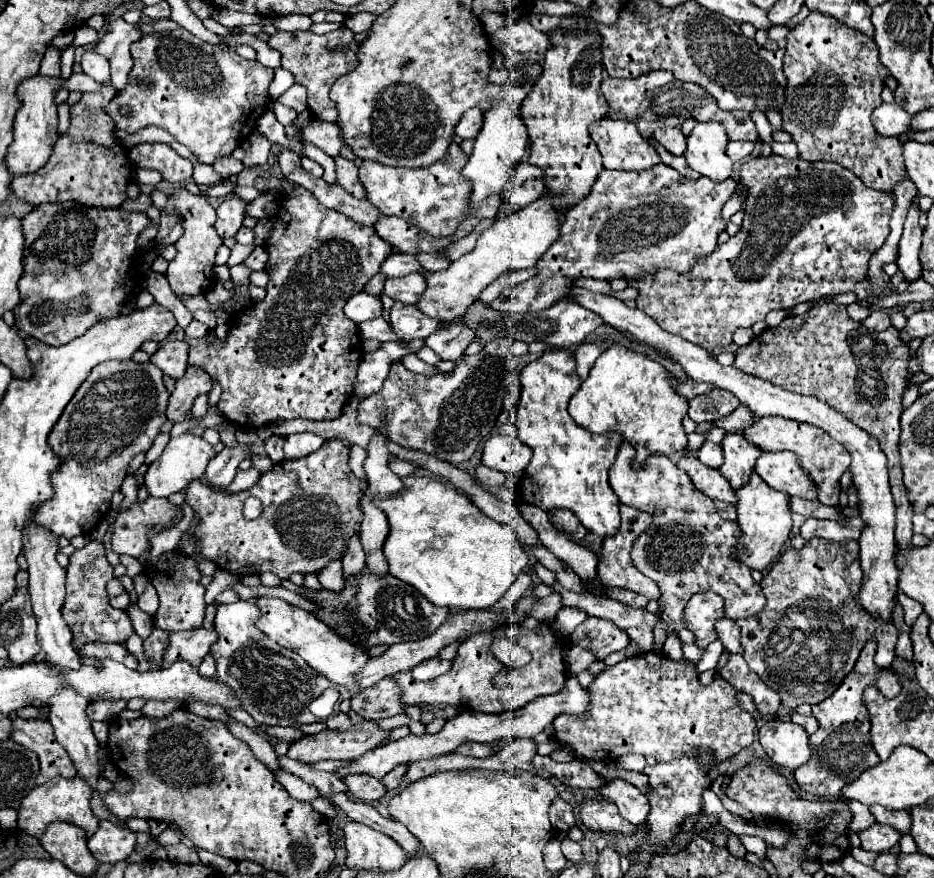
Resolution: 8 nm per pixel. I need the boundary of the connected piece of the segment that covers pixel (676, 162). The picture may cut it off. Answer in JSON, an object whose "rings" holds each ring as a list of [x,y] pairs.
{"rings":[[[654,144],[654,146],[656,146],[656,152],[660,154],[660,158],[662,158],[662,162],[664,162],[666,166],[672,166],[674,170],[678,170],[680,174],[684,174],[684,176],[688,176],[688,178],[700,178],[700,174],[694,172],[694,170],[686,164],[686,158],[684,158],[684,156],[672,156],[670,152],[664,150],[664,146],[658,146],[658,144]]]}

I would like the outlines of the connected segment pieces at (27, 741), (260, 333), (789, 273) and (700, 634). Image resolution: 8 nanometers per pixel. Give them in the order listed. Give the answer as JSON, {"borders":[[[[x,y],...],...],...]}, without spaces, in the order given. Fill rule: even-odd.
{"borders":[[[[12,714],[12,720],[14,720],[12,740],[22,744],[24,748],[36,752],[36,756],[40,760],[40,774],[36,778],[38,786],[46,784],[54,776],[72,778],[76,774],[76,768],[70,760],[68,752],[64,752],[64,748],[54,738],[52,724],[38,720],[38,718],[22,720],[14,714]]],[[[294,184],[294,188],[296,188],[296,194],[292,194],[292,196],[288,196],[284,202],[282,202],[282,206],[280,206],[280,210],[278,210],[278,214],[276,214],[276,222],[274,222],[274,230],[272,230],[272,236],[266,240],[266,250],[268,250],[268,254],[270,254],[270,258],[268,258],[268,264],[266,264],[266,272],[270,274],[270,284],[266,286],[266,298],[262,300],[262,302],[258,302],[258,304],[254,304],[252,308],[248,308],[248,310],[244,310],[242,314],[240,314],[240,318],[238,318],[238,324],[232,324],[230,328],[228,328],[228,332],[226,332],[226,338],[224,340],[218,340],[218,338],[214,338],[212,342],[208,342],[206,338],[198,338],[198,340],[194,340],[194,338],[188,338],[188,336],[184,336],[184,342],[188,344],[188,366],[196,366],[196,368],[202,368],[204,372],[208,372],[210,376],[212,376],[212,380],[216,380],[220,386],[222,386],[222,398],[220,398],[220,402],[218,402],[218,408],[220,408],[220,412],[230,420],[230,422],[234,422],[234,424],[238,424],[238,426],[250,426],[250,428],[264,428],[266,424],[272,424],[272,422],[276,422],[276,420],[294,420],[294,418],[306,418],[306,420],[334,420],[334,418],[338,418],[340,414],[342,414],[342,406],[354,396],[354,380],[356,380],[356,372],[358,372],[358,364],[360,364],[360,360],[362,360],[362,340],[360,340],[360,334],[358,334],[358,326],[350,320],[350,318],[346,318],[346,314],[342,312],[342,308],[344,308],[344,304],[348,302],[348,298],[350,296],[354,296],[354,294],[358,294],[358,292],[362,292],[364,290],[364,286],[366,286],[366,282],[372,278],[372,276],[376,276],[378,272],[380,272],[380,264],[392,254],[392,246],[388,244],[388,242],[384,242],[384,240],[380,240],[380,236],[376,236],[376,232],[374,232],[374,228],[372,226],[364,226],[364,224],[358,224],[358,222],[354,222],[354,220],[350,220],[348,216],[344,216],[344,214],[340,214],[340,212],[336,212],[336,210],[328,210],[328,208],[324,208],[324,206],[320,206],[320,202],[308,192],[308,190],[304,190],[304,188],[298,188],[296,184]]],[[[772,154],[770,158],[748,160],[740,168],[740,174],[742,182],[748,186],[746,204],[760,204],[760,210],[754,210],[754,206],[750,206],[750,210],[744,208],[744,226],[736,236],[718,244],[706,258],[700,256],[684,274],[674,270],[656,270],[652,274],[628,278],[628,286],[638,290],[638,310],[654,318],[662,330],[678,334],[706,350],[730,346],[736,328],[752,328],[752,324],[764,320],[772,310],[790,310],[806,300],[852,292],[856,282],[864,280],[870,256],[882,248],[890,234],[888,222],[894,210],[894,196],[864,186],[860,178],[840,164],[786,160]],[[758,220],[760,234],[754,234],[752,230],[756,230],[754,226]]],[[[714,592],[694,594],[684,606],[684,628],[696,636],[696,646],[706,648],[714,642],[716,630],[714,624],[724,616],[724,600]]]]}

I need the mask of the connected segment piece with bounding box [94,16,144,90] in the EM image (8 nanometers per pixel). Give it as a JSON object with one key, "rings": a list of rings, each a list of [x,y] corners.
{"rings":[[[108,16],[108,26],[104,38],[95,45],[94,51],[102,56],[108,56],[110,60],[110,76],[116,90],[122,90],[128,74],[132,70],[132,56],[130,56],[130,44],[140,40],[144,34],[138,26],[128,24],[120,16]]]}

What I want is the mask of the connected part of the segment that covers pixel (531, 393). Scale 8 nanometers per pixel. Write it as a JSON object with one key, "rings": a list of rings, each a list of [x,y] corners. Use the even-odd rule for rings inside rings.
{"rings":[[[554,350],[546,352],[542,358],[536,362],[530,362],[524,372],[520,374],[522,382],[522,394],[524,400],[520,398],[518,406],[518,438],[532,448],[534,456],[532,462],[526,468],[526,480],[522,478],[522,502],[534,504],[542,510],[554,510],[554,508],[566,508],[570,510],[580,524],[588,530],[588,536],[582,540],[584,548],[592,550],[596,556],[602,548],[602,540],[606,536],[614,536],[620,528],[620,502],[616,500],[610,484],[608,484],[608,470],[616,460],[618,448],[622,438],[618,434],[592,434],[584,428],[580,428],[572,416],[568,414],[568,400],[574,396],[574,392],[580,388],[580,378],[576,372],[572,372],[572,354],[566,350]]]}

